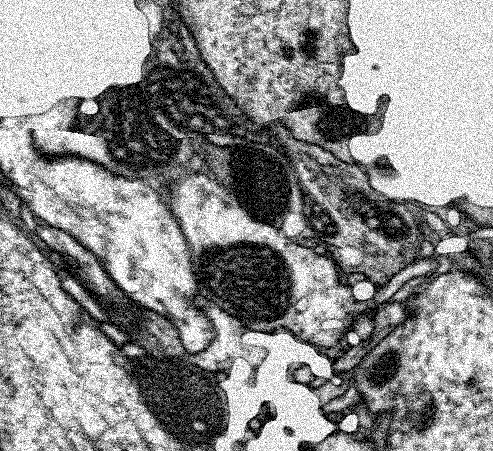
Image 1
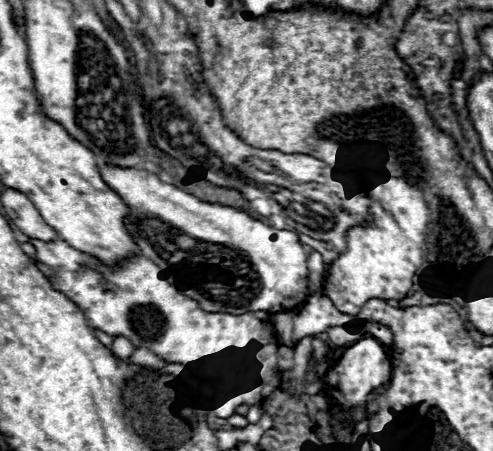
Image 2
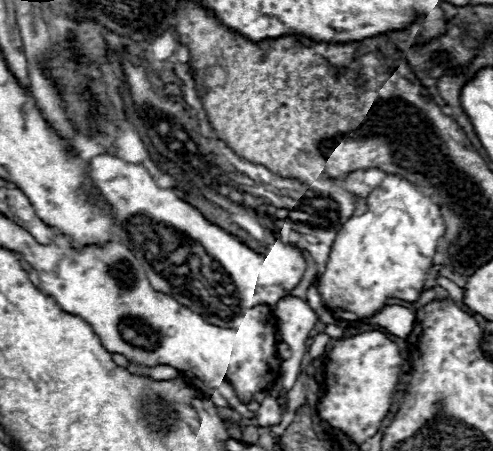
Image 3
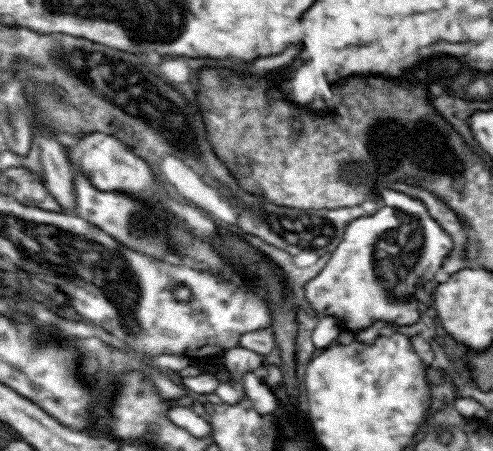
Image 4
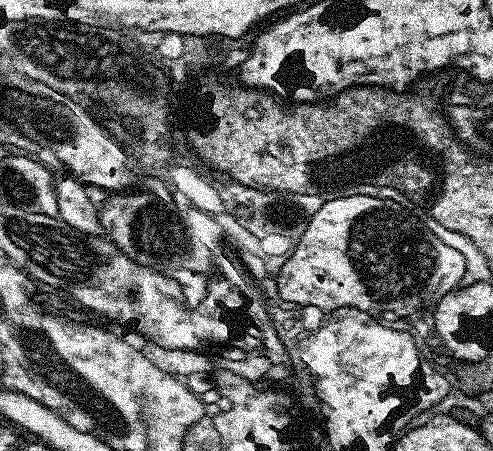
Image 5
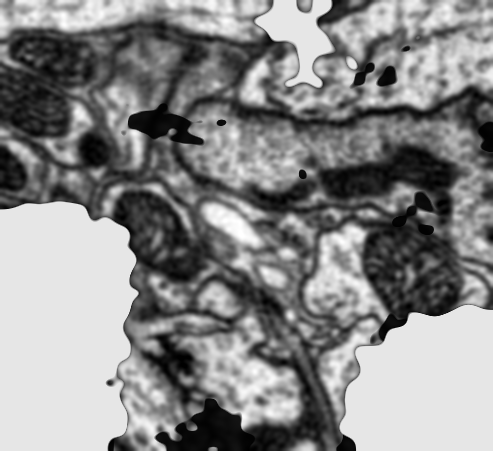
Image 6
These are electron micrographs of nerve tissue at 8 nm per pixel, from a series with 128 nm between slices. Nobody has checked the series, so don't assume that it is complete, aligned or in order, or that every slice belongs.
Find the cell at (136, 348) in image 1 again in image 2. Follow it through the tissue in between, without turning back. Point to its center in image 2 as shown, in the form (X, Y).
(143, 357)

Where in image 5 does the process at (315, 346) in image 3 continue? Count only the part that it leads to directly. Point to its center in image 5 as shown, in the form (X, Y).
(311, 317)

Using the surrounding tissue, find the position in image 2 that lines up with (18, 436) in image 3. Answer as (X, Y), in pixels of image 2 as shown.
(20, 427)

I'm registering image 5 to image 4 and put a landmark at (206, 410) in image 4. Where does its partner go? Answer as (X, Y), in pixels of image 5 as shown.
(216, 422)

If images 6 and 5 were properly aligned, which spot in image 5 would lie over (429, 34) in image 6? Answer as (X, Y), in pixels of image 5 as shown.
(412, 24)

